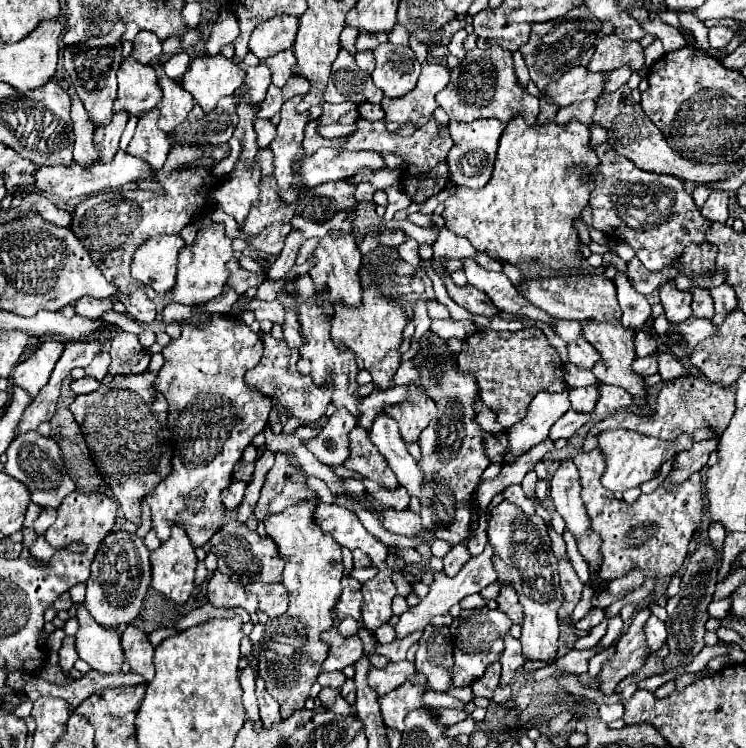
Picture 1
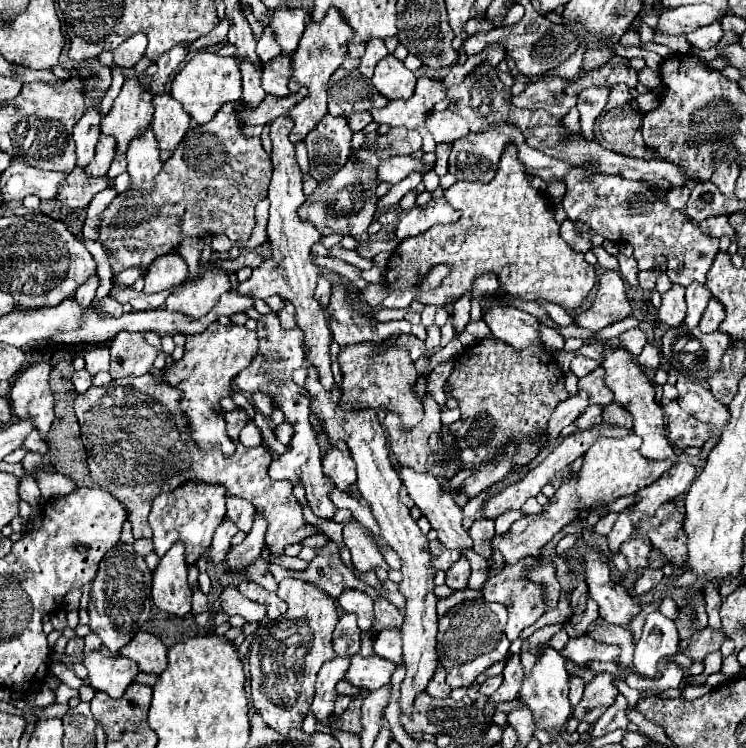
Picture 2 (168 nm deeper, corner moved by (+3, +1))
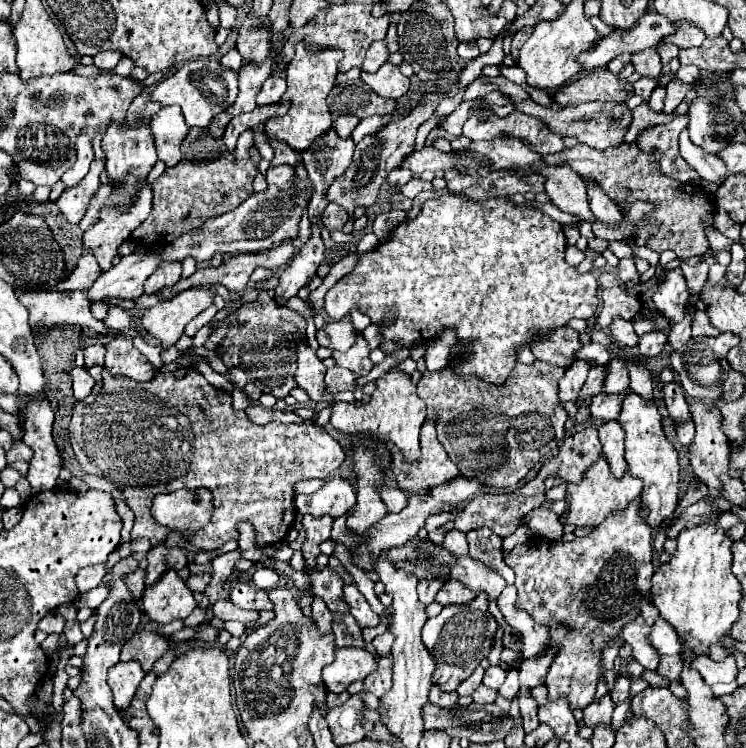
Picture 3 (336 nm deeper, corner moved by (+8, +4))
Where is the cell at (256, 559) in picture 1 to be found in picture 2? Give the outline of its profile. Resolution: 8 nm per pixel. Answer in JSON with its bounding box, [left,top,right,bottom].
[240,557,278,591]

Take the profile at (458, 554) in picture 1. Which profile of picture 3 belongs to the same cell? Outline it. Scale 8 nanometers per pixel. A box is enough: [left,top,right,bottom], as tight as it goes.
[435,580,475,606]

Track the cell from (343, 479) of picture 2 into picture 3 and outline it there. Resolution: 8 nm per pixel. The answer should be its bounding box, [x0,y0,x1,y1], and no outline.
[295,478,355,518]

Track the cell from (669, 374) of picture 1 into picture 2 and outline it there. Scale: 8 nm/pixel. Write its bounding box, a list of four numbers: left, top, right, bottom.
[668,369,730,461]

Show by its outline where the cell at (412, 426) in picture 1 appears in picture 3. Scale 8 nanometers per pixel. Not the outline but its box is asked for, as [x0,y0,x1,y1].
[387,418,459,492]

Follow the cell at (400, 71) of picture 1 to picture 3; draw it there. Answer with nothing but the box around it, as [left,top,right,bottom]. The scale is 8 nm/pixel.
[361,62,409,100]

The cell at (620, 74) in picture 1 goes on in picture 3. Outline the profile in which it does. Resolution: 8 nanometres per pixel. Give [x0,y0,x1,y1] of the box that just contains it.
[583,180,623,222]

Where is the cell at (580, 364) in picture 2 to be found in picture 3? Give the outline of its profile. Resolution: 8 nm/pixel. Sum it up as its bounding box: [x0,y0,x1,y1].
[559,360,589,402]

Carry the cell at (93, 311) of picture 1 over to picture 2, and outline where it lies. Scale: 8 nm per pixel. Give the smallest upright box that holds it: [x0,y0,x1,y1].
[102,297,124,317]

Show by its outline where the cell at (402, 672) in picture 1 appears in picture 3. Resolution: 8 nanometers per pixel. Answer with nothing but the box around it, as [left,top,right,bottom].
[323,648,379,692]

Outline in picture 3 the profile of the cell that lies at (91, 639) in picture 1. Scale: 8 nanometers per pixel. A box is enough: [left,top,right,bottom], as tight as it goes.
[107,660,145,710]

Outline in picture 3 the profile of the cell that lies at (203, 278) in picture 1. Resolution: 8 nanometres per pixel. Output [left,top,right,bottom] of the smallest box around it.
[141,288,215,348]

